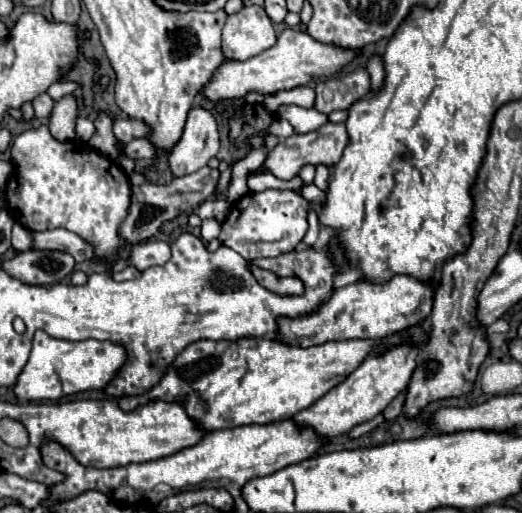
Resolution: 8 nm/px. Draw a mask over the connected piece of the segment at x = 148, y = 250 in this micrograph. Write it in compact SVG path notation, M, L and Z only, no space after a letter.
M154 240L154 242L134 246L128 256L128 264L138 270L146 270L164 264L168 258L170 258L170 246L162 240Z

